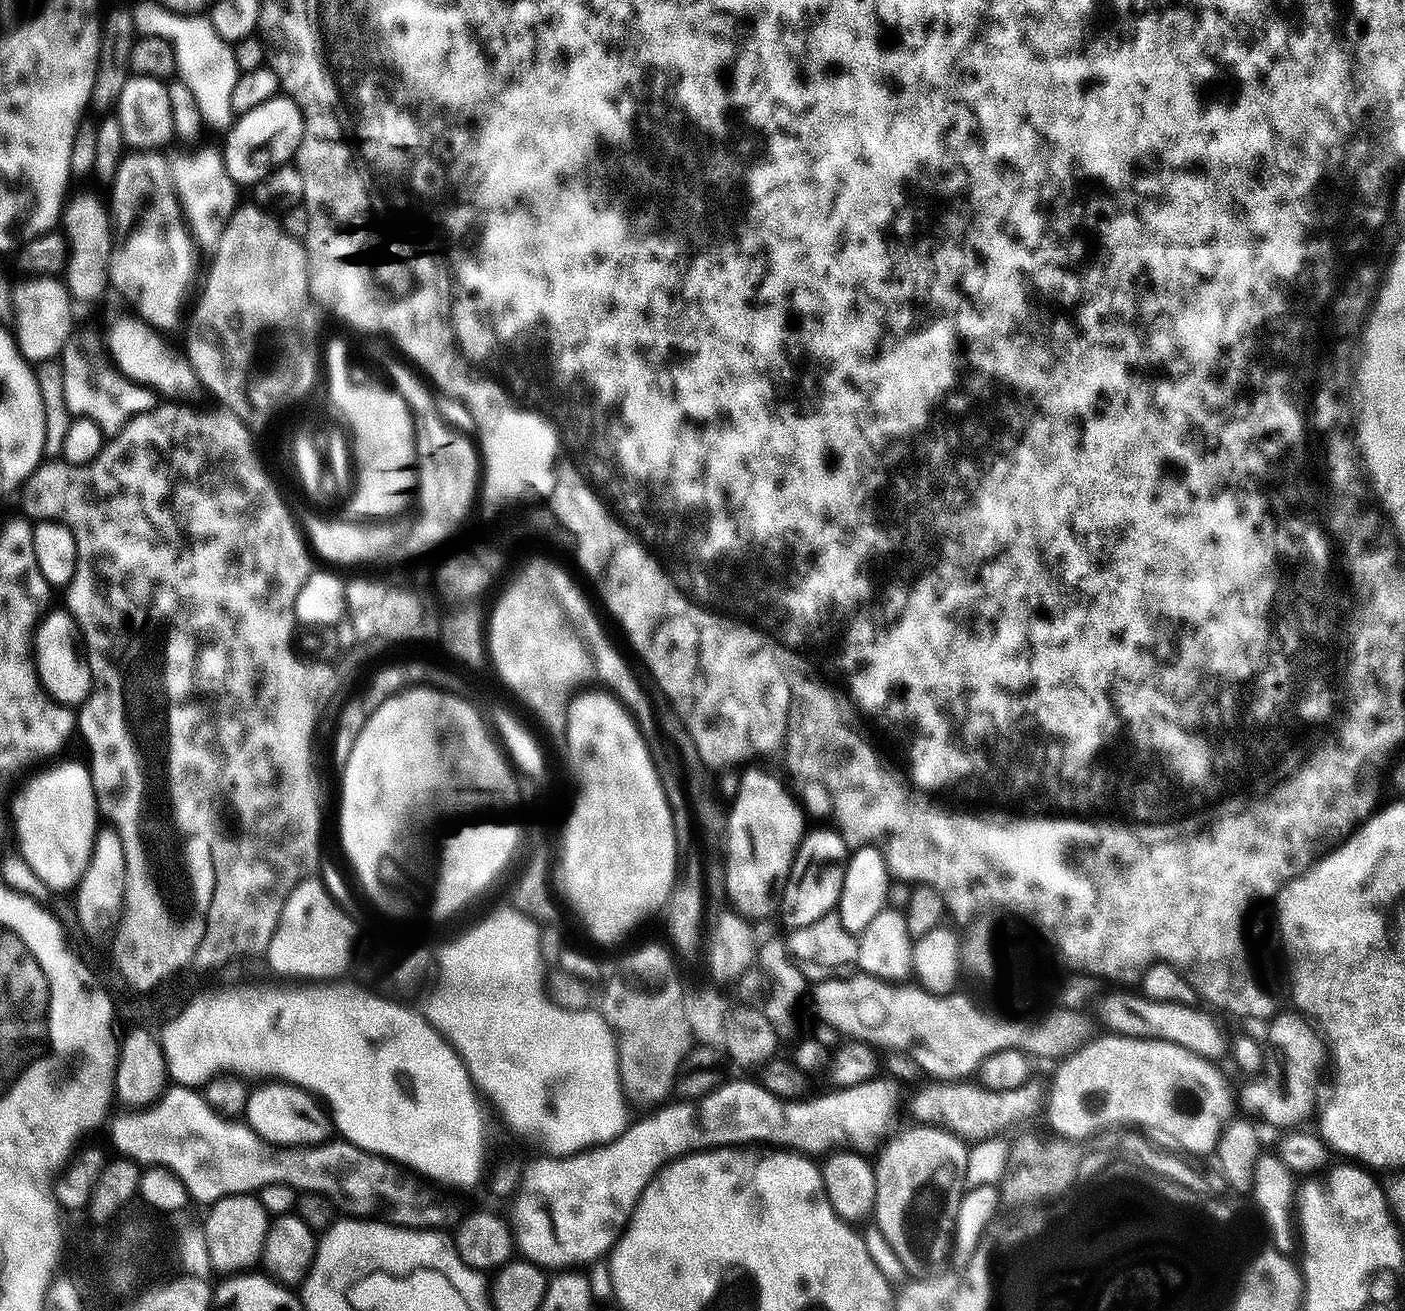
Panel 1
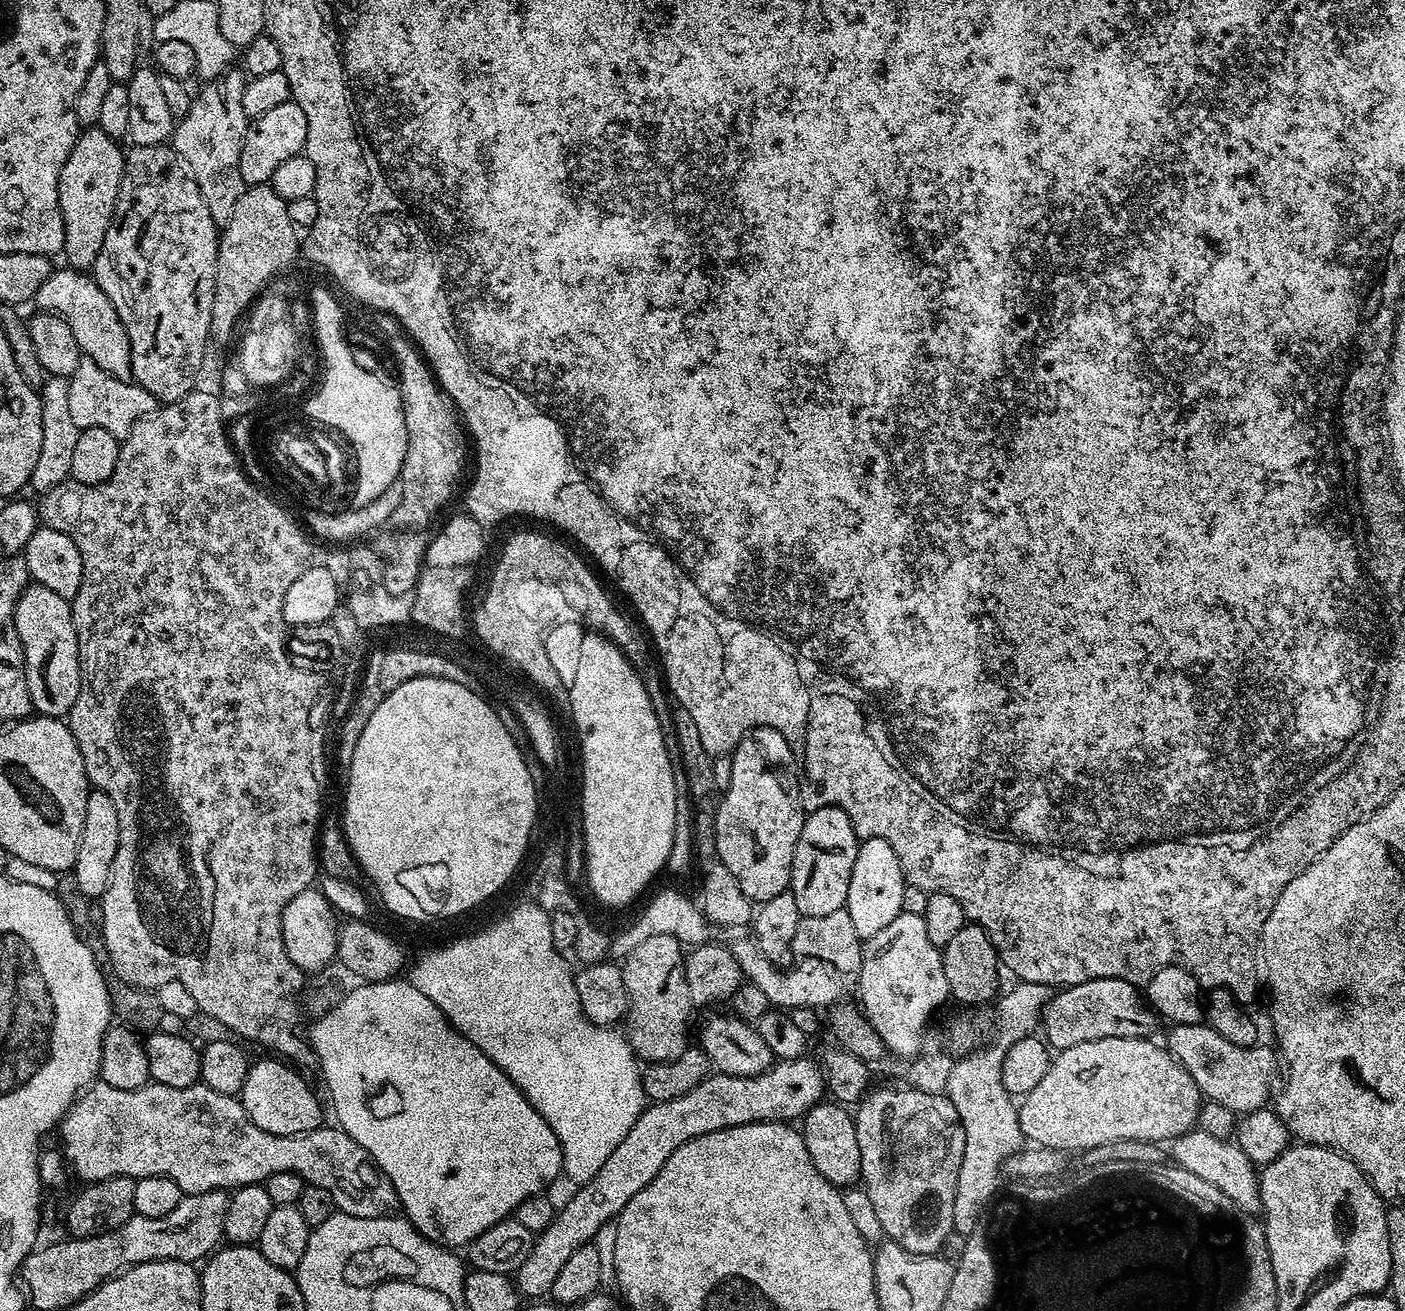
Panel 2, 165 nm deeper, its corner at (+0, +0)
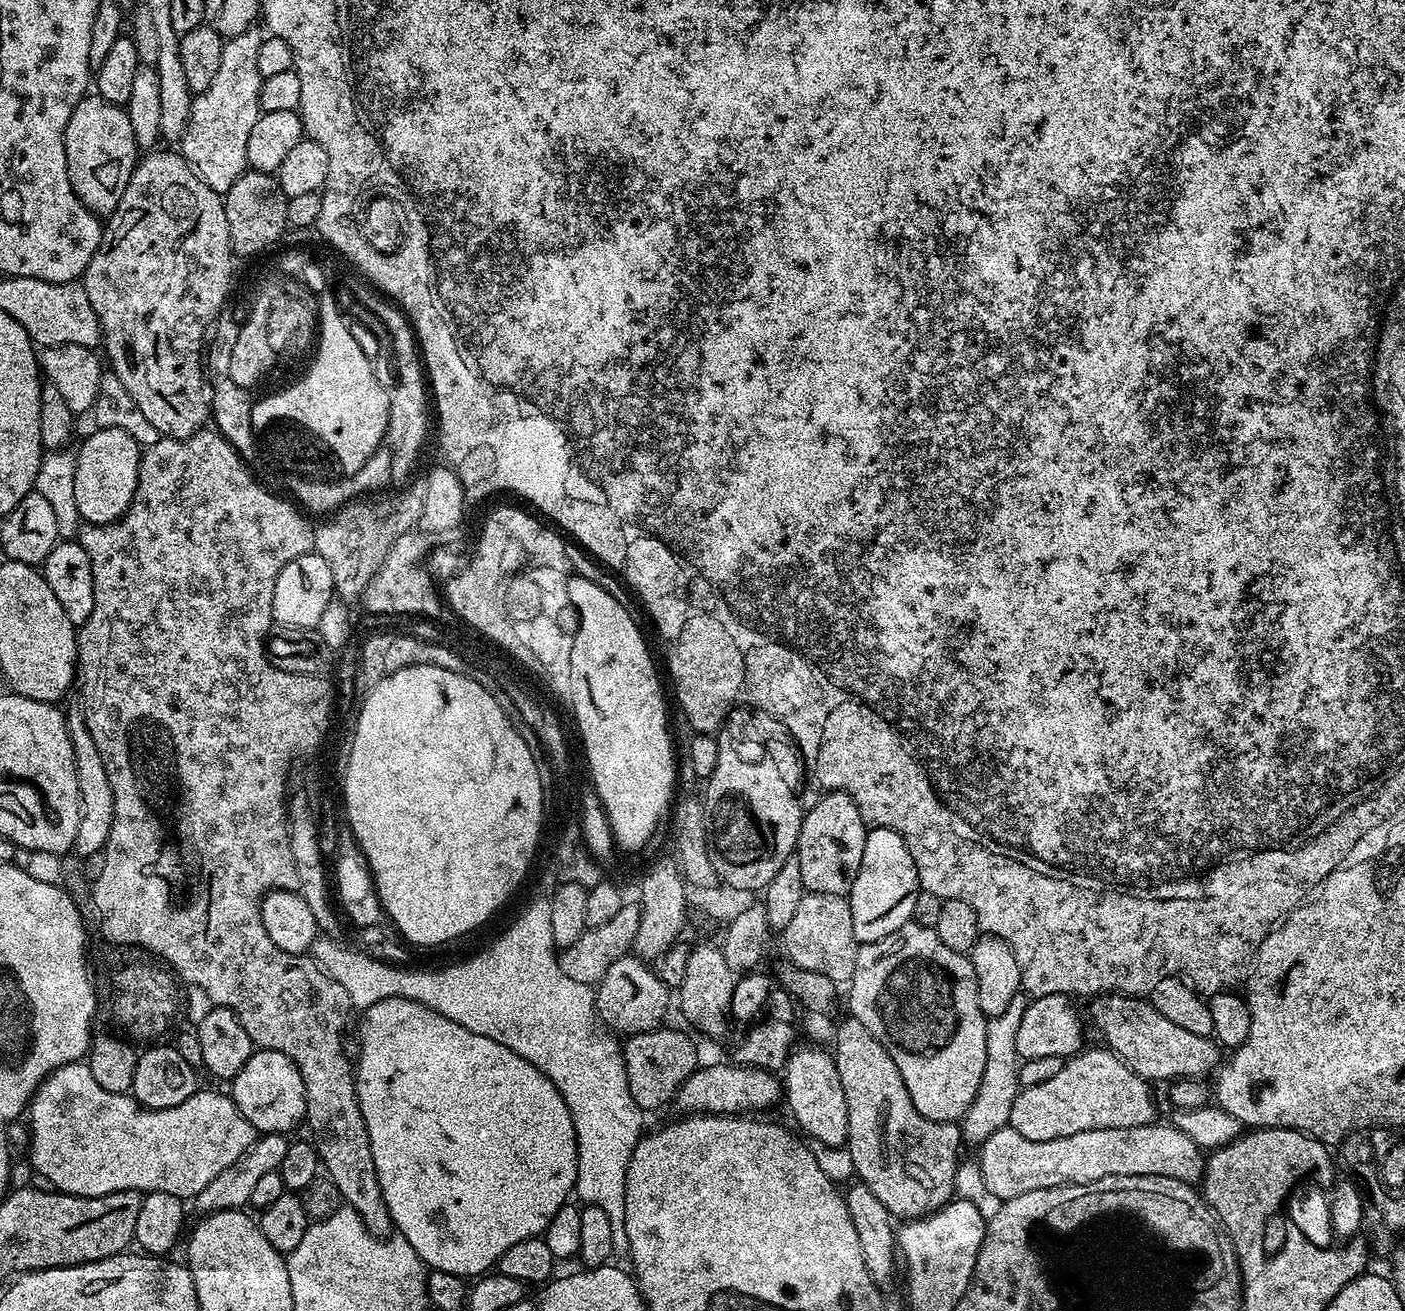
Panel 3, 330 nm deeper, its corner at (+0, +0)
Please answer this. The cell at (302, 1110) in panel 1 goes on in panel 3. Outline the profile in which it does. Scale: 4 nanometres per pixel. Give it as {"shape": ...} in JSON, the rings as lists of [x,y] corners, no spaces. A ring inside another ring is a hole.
{"shape":[[[265,1048],[253,1051],[252,1056],[238,1070],[238,1074],[230,1081],[230,1095],[238,1106],[240,1113],[252,1123],[257,1133],[279,1132],[291,1133],[296,1123],[305,1119],[304,1111],[308,1105],[306,1086],[302,1082],[302,1074],[286,1054],[278,1054],[278,1050]]]}

